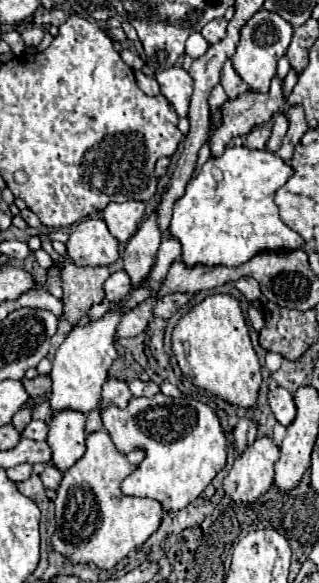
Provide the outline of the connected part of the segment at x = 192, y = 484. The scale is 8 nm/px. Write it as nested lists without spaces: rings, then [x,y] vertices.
[[[158,392],[152,398],[130,398],[126,408],[108,404],[100,414],[104,428],[120,452],[134,448],[146,450],[146,458],[138,470],[122,482],[122,492],[128,496],[154,498],[168,512],[182,510],[196,500],[226,464],[226,434],[218,414],[202,400],[190,396],[170,398]]]

